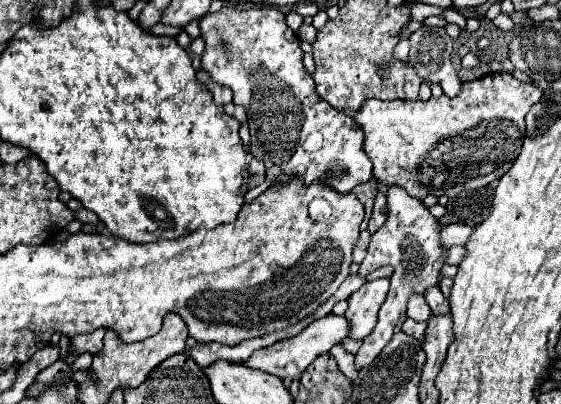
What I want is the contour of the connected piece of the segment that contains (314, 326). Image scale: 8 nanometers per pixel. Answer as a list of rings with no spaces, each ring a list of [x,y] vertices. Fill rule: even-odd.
[[[329,314],[321,320],[315,320],[311,322],[301,334],[289,338],[289,340],[281,340],[269,348],[263,348],[263,350],[257,350],[253,352],[253,356],[245,362],[247,366],[251,368],[259,368],[267,374],[273,374],[273,376],[279,376],[279,378],[289,378],[289,380],[299,380],[303,370],[315,360],[315,356],[323,354],[323,352],[329,352],[335,344],[343,342],[343,338],[349,336],[349,320],[345,316],[335,316],[335,314]]]

